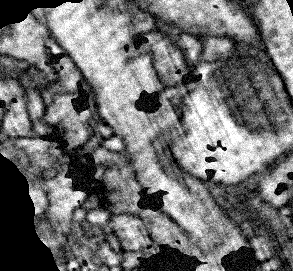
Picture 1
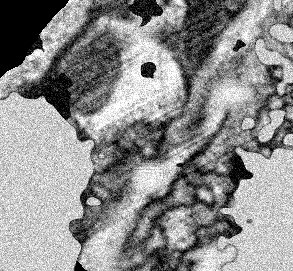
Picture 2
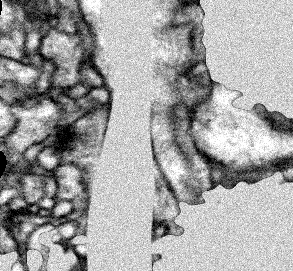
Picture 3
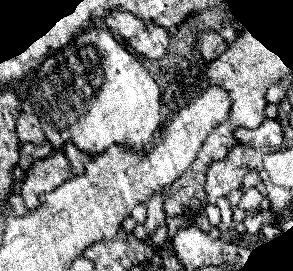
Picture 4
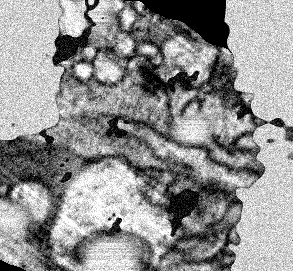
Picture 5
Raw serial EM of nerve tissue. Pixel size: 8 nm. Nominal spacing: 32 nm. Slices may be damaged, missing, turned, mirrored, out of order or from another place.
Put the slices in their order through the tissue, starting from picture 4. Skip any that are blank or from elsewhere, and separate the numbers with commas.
4, 1, 3, 2, 5

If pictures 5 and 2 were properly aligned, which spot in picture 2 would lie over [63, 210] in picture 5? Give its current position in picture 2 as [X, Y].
[148, 41]

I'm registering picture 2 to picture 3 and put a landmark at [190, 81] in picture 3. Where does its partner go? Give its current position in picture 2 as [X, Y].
[141, 145]

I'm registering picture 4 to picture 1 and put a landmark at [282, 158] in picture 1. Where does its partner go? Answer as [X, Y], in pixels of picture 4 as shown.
[122, 45]

